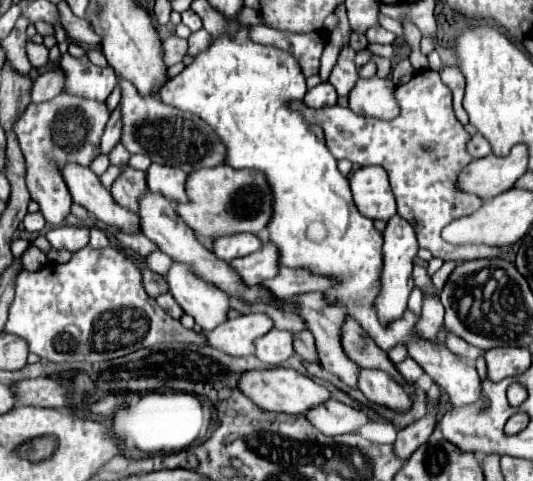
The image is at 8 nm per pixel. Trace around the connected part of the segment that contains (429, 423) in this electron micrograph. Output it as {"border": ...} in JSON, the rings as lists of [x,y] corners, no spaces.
{"border":[[[432,383],[428,389],[428,399],[430,399],[430,413],[422,417],[420,421],[414,421],[406,429],[398,431],[398,439],[394,443],[394,455],[400,459],[408,459],[420,445],[424,445],[434,431],[436,425],[436,401],[440,399],[440,387]]]}

